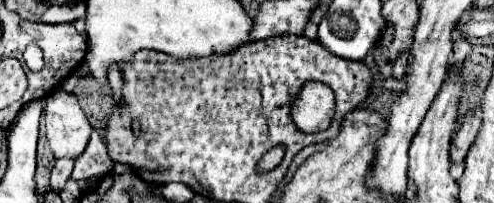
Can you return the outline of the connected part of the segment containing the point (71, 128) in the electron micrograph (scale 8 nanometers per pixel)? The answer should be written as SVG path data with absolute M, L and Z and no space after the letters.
M55 91L47 97L45 107L47 139L55 159L61 157L79 157L89 141L89 121L79 107L79 101L73 93Z

